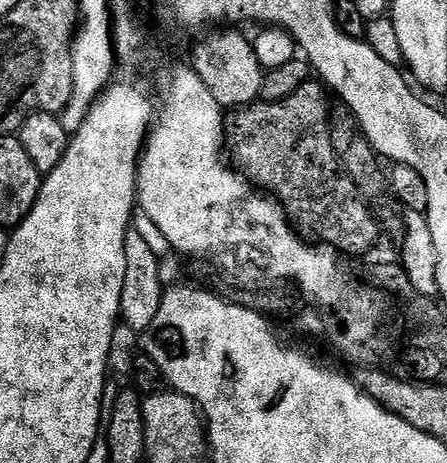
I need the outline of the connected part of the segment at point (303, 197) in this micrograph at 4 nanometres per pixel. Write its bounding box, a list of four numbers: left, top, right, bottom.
[224,78,376,257]

